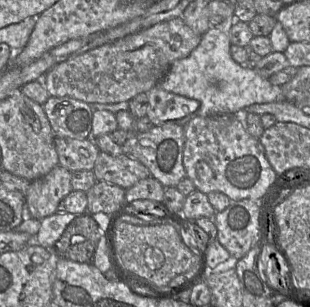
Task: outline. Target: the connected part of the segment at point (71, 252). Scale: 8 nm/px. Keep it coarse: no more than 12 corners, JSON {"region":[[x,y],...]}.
{"region":[[86,208],[53,246],[59,258],[94,264],[101,230]]}

